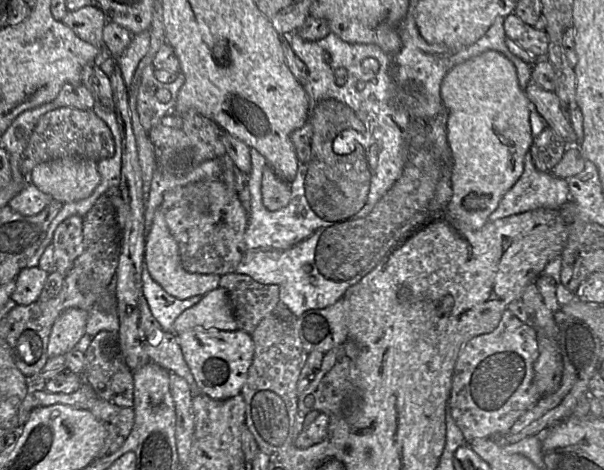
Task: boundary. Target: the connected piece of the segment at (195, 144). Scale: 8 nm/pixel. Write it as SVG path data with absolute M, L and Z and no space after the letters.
M169 113L148 133L155 147L157 167L173 175L182 175L201 162L221 158L226 150L221 140L221 128L211 119L198 113Z

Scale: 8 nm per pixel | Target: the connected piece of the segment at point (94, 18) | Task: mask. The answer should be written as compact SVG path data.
M86 6L76 11L68 11L61 22L82 40L100 49L105 48L103 29L106 25L106 18L99 9Z

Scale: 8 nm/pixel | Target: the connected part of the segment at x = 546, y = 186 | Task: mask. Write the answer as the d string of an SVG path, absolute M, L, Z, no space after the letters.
M527 154L523 174L503 196L489 221L536 209L560 210L569 200L569 193L566 179L537 170Z

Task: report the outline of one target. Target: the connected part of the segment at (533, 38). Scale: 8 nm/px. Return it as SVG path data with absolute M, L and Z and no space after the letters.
M516 15L503 18L506 37L534 56L547 56L548 37L545 31L525 24Z

